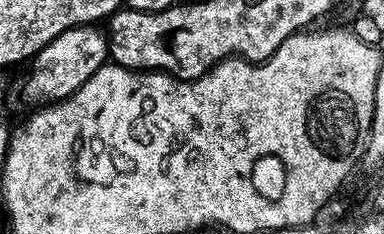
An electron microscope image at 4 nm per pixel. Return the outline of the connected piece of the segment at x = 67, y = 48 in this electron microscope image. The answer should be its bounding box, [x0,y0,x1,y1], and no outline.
[20,23,109,109]

